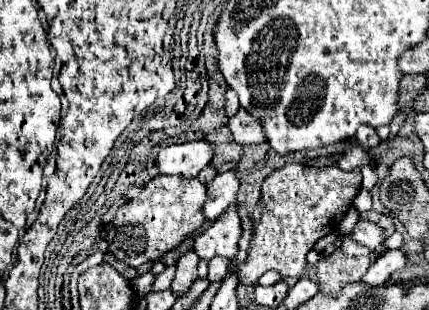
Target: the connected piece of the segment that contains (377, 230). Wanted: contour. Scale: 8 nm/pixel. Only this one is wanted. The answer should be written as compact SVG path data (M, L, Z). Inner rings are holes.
M359 220L357 226L355 226L355 230L351 232L351 238L357 240L357 242L361 242L361 244L365 244L367 248L371 248L375 252L383 252L387 248L385 246L385 240L387 240L385 230L379 224L375 224L375 222Z

